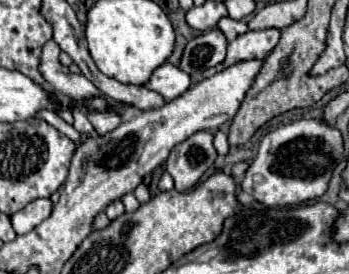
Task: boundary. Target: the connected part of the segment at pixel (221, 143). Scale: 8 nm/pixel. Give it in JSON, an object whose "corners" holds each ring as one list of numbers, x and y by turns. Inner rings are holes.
{"corners":[[221,130,213,132,213,146,219,154,227,154,229,152,229,144,227,144,227,134]]}

